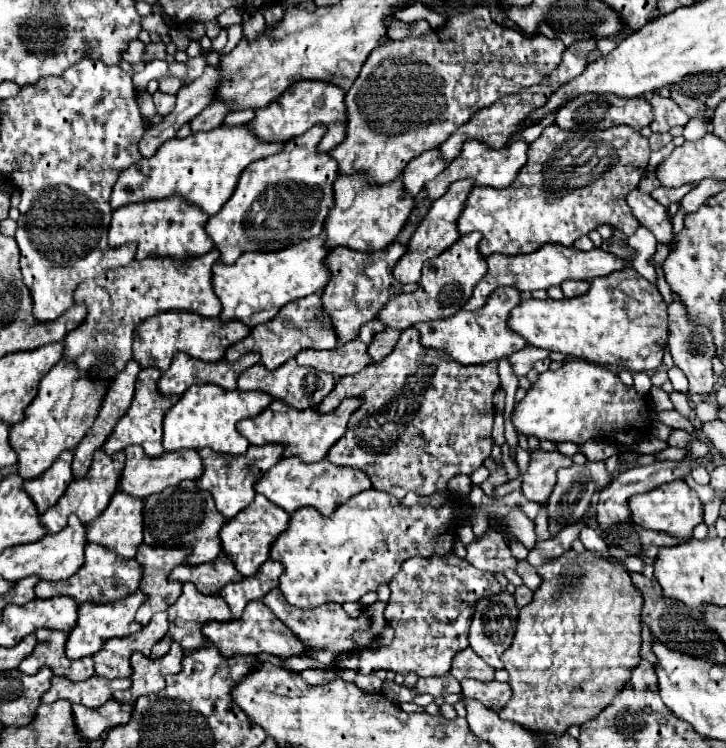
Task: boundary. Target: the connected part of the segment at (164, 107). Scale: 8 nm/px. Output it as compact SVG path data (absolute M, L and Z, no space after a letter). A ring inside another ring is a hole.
M156 90L152 94L152 98L154 98L154 104L156 104L156 112L162 114L162 116L166 116L174 108L174 104L176 104L176 96L174 94L164 94L160 90Z

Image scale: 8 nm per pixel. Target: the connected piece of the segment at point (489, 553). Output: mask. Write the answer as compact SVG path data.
M494 526L486 530L486 534L466 546L466 560L472 566L478 566L480 570L488 572L504 572L508 568L516 568L518 560L512 556L510 546L502 532L498 532Z

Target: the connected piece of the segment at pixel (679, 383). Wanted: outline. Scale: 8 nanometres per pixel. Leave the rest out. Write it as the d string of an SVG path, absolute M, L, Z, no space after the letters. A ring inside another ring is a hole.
M672 366L672 368L668 370L668 376L670 376L670 382L672 382L674 390L686 390L686 388L688 388L686 376L684 376L684 373L680 372L676 366Z

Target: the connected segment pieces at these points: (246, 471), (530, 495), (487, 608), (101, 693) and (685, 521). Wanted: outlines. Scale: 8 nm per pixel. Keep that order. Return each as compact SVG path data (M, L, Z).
M266 444L266 446L250 446L246 454L240 456L230 456L230 454L216 454L212 450L200 450L198 454L202 456L202 464L204 464L204 472L202 476L196 480L196 486L208 490L214 500L216 500L216 508L224 518L234 518L244 506L248 506L254 498L254 482L256 482L256 474L254 468L256 464L266 458L266 466L270 468L272 464L276 464L282 456L282 446L278 444Z
M536 450L532 452L532 460L528 470L522 474L522 494L526 500L532 500L536 504L542 504L548 500L554 484L556 484L556 472L560 468L572 466L572 458L562 452L544 452Z
M502 590L502 594L494 594L492 598L480 598L480 602L476 602L474 606L474 618L470 624L468 634L470 648L492 668L502 668L500 654L510 648L516 632L516 622L518 622L518 608L514 602L514 594Z
M54 676L50 690L40 700L42 704L52 704L62 698L72 704L82 704L86 708L98 708L112 698L112 688L108 680L98 676L92 676L82 682L72 682L68 678Z
M676 480L676 482L668 482L664 486L658 486L650 492L644 494L636 494L634 500L630 500L628 504L632 520L646 528L646 530L658 530L658 532L666 532L678 540L688 540L692 538L692 530L696 524L702 522L702 502L698 498L698 494L684 482L684 480Z

